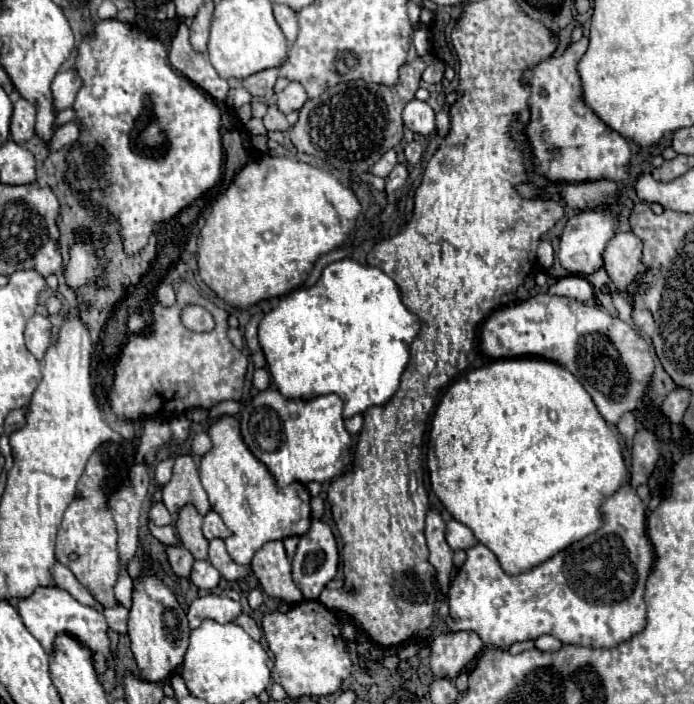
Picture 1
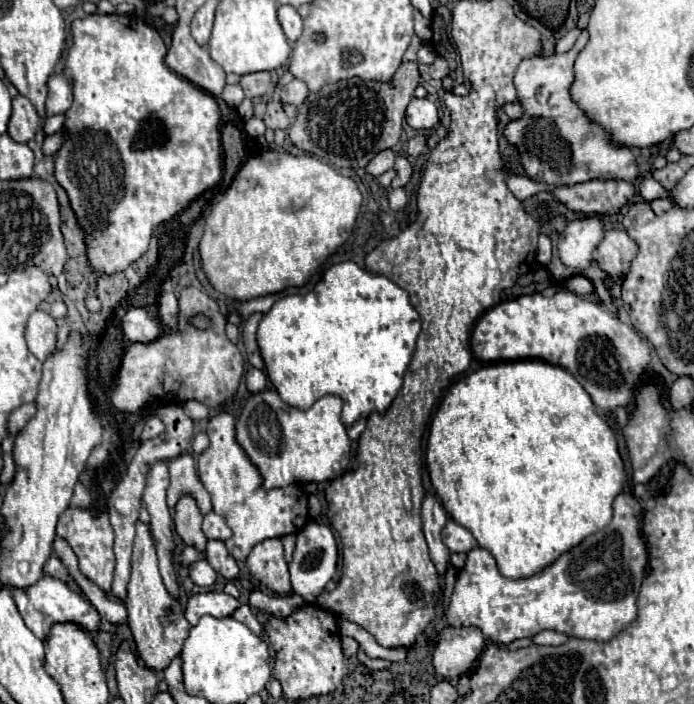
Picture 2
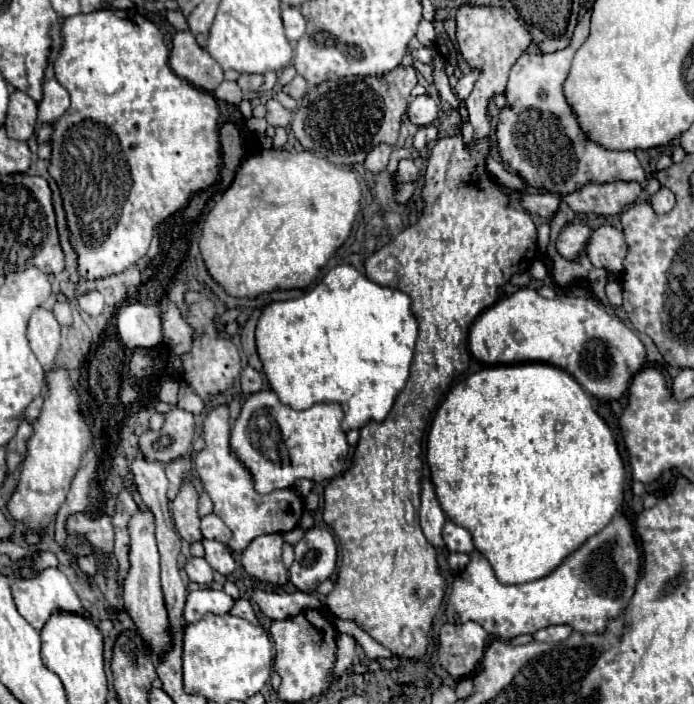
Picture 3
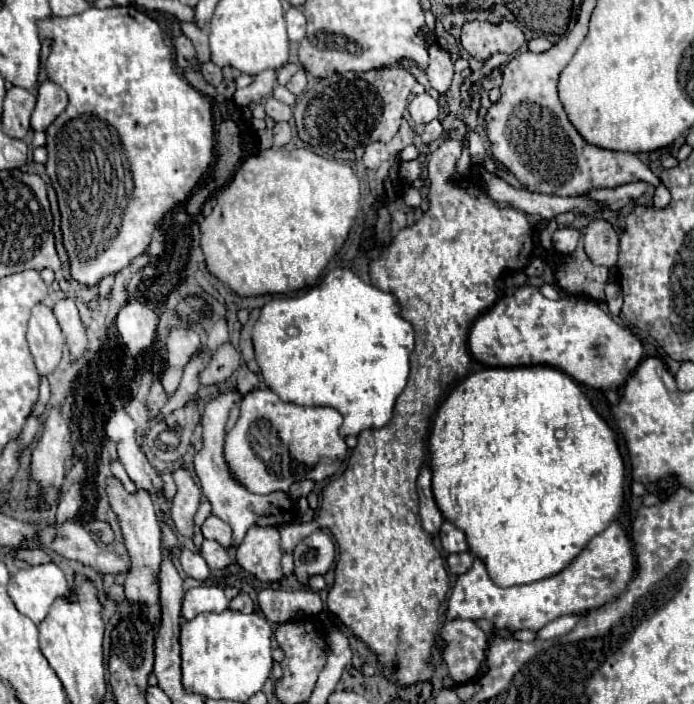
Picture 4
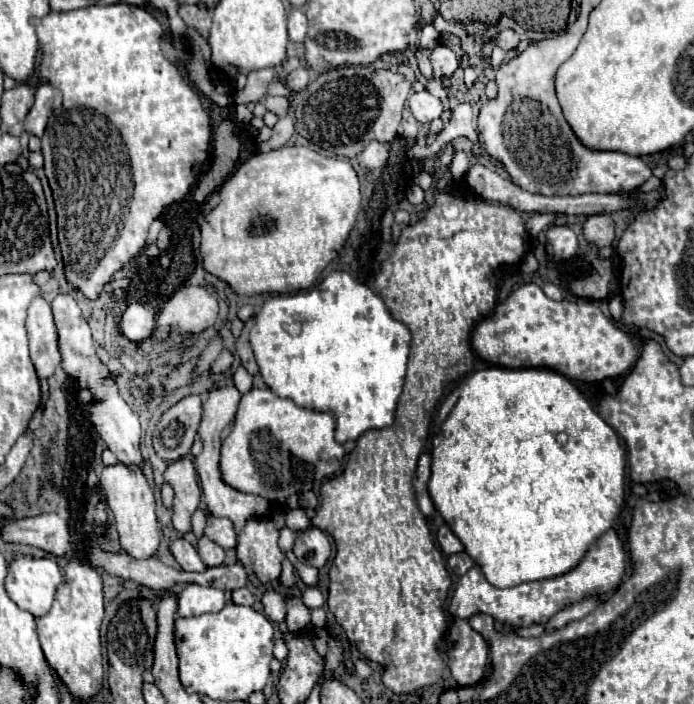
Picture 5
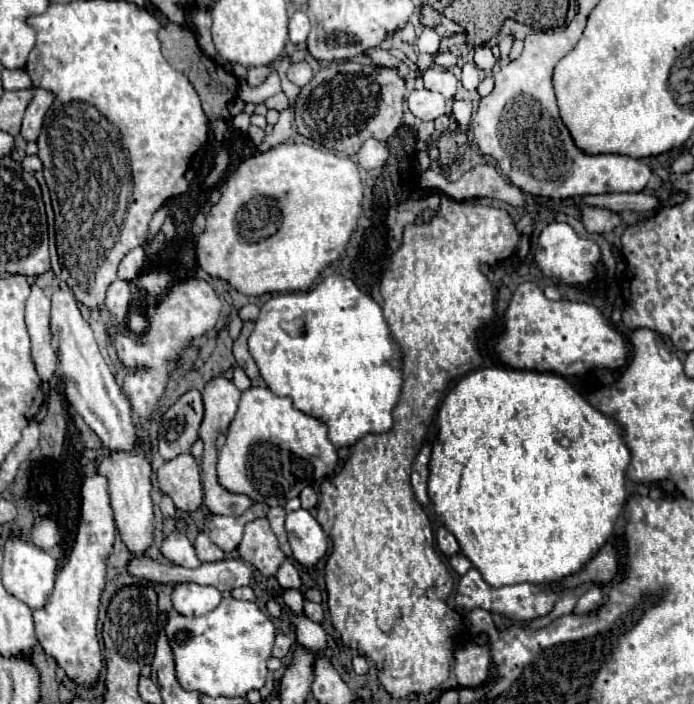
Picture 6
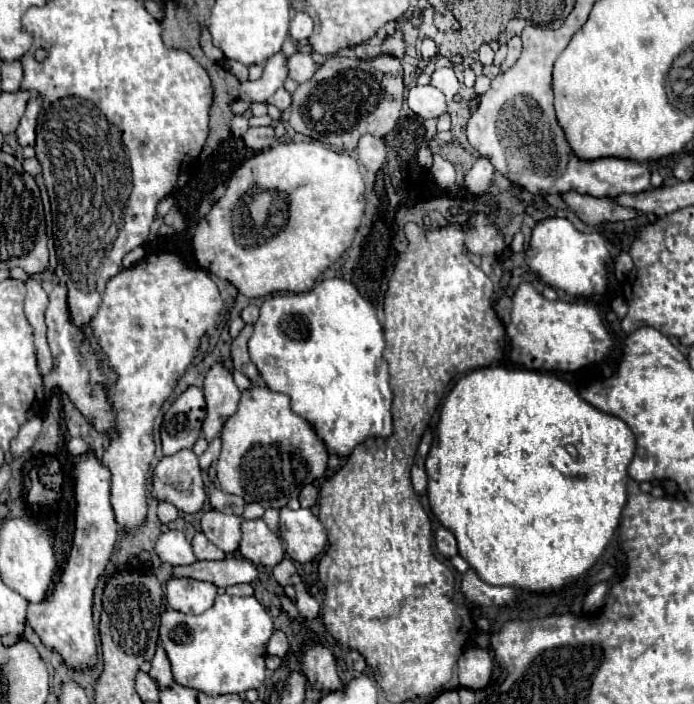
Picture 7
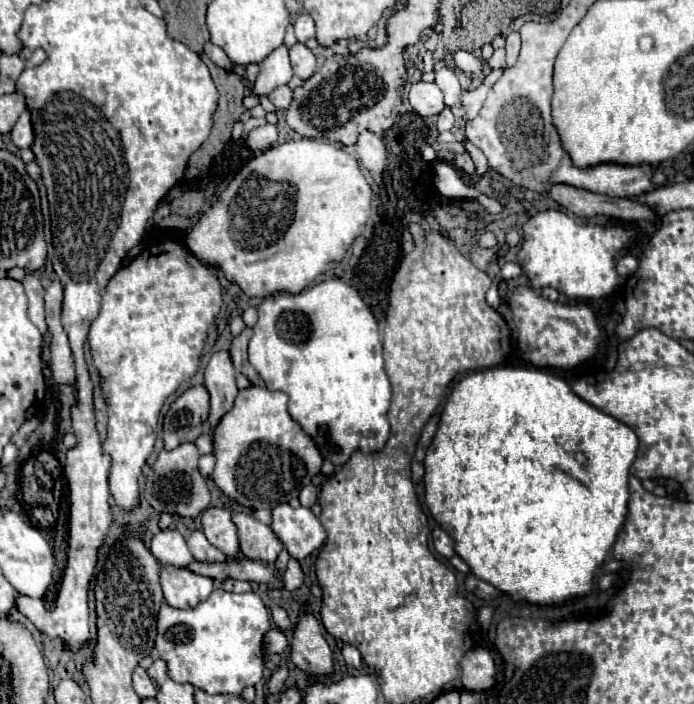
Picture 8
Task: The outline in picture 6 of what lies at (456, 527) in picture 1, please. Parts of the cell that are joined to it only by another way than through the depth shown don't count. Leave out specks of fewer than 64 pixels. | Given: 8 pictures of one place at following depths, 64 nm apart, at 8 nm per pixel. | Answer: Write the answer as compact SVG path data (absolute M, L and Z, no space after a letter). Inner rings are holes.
M440 526L436 530L436 542L438 542L438 548L442 550L442 554L446 554L446 556L454 556L454 554L460 552L458 540L444 526Z

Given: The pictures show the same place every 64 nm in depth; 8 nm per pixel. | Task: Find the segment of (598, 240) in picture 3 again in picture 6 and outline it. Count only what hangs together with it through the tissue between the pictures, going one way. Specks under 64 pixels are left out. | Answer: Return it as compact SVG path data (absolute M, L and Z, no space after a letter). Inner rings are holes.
M580 204L580 214L582 214L582 224L586 226L588 232L610 232L612 228L616 228L622 222L622 216L618 212L606 210L606 208L598 208L598 206L586 206Z

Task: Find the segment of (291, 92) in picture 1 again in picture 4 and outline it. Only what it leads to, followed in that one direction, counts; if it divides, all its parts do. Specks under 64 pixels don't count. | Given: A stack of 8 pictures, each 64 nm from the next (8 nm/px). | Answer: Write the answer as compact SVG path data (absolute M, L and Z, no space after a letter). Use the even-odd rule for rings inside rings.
M298 70L292 78L290 78L290 82L286 84L286 88L292 92L292 94L300 94L304 88L306 88L306 84L308 84L308 78L306 78L306 72L304 70Z

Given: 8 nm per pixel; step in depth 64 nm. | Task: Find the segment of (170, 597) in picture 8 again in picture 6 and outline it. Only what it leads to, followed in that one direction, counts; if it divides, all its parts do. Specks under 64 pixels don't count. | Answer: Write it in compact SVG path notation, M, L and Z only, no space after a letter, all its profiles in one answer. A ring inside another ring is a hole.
M174 584L172 608L184 616L202 616L220 604L222 594L212 586Z

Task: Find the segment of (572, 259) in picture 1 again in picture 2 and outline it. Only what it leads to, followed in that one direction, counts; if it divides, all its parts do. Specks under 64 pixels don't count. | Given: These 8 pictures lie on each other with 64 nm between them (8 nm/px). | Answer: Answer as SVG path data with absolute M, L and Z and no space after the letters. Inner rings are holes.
M596 216L572 220L558 240L560 260L570 268L586 268L592 262L592 252L602 240L604 230Z

